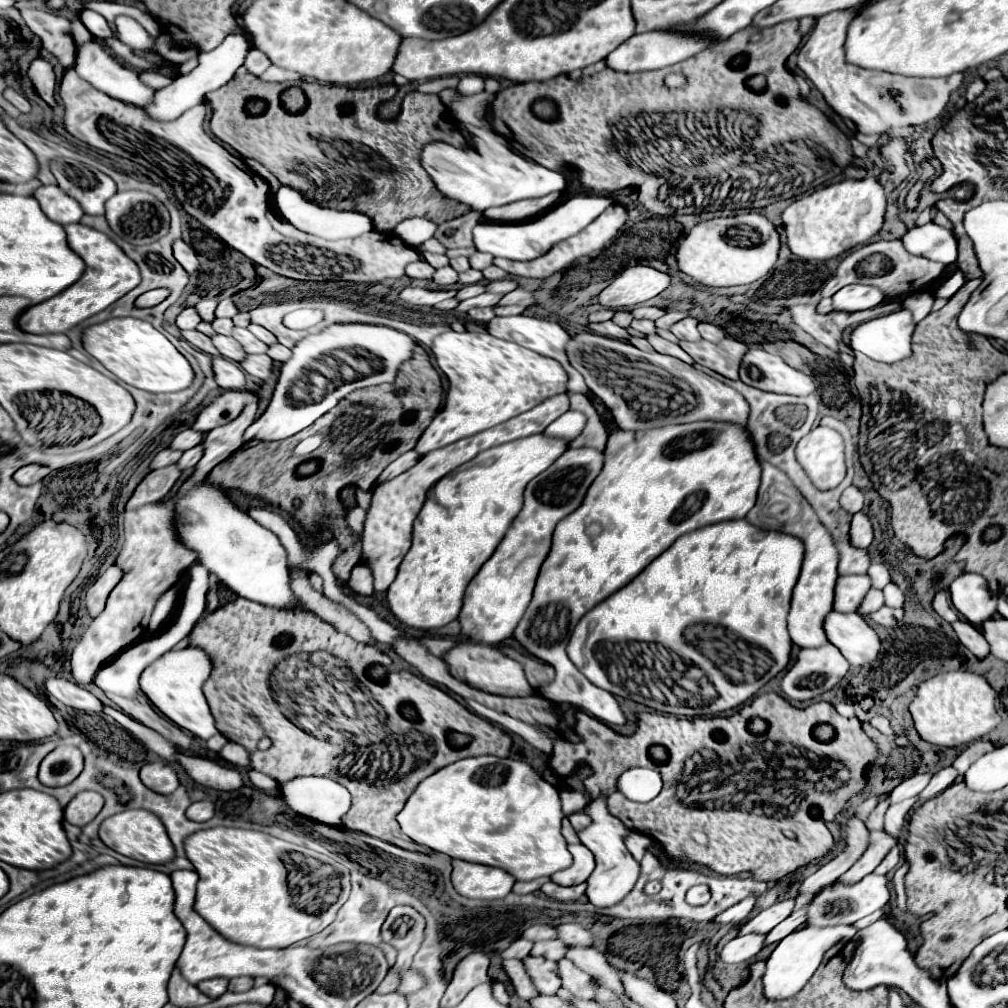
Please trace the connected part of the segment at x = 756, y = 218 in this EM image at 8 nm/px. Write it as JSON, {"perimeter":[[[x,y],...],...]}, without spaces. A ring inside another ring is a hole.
{"perimeter":[[[758,213],[718,217],[710,221],[700,221],[688,235],[680,241],[676,259],[678,269],[690,275],[694,281],[706,287],[732,287],[746,285],[766,277],[778,259],[780,237],[776,227]]]}

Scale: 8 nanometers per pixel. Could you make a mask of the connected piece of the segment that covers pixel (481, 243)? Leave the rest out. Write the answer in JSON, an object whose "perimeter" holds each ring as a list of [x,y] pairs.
{"perimeter":[[[577,194],[568,201],[562,201],[548,209],[546,213],[524,221],[524,223],[478,223],[474,227],[474,245],[478,251],[492,253],[494,257],[504,257],[512,261],[532,261],[544,255],[556,241],[564,241],[576,233],[580,233],[588,223],[592,223],[606,207],[614,203],[614,199],[604,195]]]}

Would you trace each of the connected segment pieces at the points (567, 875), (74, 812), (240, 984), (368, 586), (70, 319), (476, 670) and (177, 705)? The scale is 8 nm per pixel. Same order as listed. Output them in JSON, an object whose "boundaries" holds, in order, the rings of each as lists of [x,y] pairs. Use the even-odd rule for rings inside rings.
{"boundaries":[[[[582,843],[568,845],[568,851],[572,853],[574,863],[568,869],[562,869],[562,871],[558,871],[558,873],[554,873],[550,877],[554,883],[566,885],[566,887],[584,883],[588,879],[588,875],[592,873],[592,869],[594,869],[594,857]]],[[[82,791],[78,793],[68,807],[64,809],[64,817],[68,823],[84,827],[88,825],[104,807],[104,797],[96,791]]],[[[236,977],[236,979],[230,979],[230,983],[228,983],[228,991],[232,991],[232,993],[248,991],[248,989],[252,989],[252,983],[254,983],[252,977]]],[[[356,565],[356,567],[352,569],[352,575],[350,575],[350,579],[348,579],[346,585],[348,585],[354,593],[358,593],[358,595],[370,597],[370,595],[374,593],[372,575],[368,573],[368,567],[364,567],[364,565]]],[[[80,223],[64,225],[66,231],[66,243],[68,247],[84,261],[86,269],[82,277],[72,285],[70,289],[64,289],[52,299],[46,299],[38,305],[28,307],[20,317],[18,317],[18,327],[26,333],[66,333],[80,321],[100,313],[114,301],[118,301],[122,295],[126,295],[130,289],[134,289],[140,283],[140,273],[136,269],[136,263],[124,255],[124,251],[104,233],[90,229]]],[[[472,643],[456,645],[444,657],[444,661],[450,665],[454,677],[460,677],[460,681],[468,681],[468,685],[476,689],[484,689],[488,693],[506,697],[526,697],[533,693],[520,663],[512,661],[510,657],[504,657],[496,647],[472,645]]],[[[180,649],[168,651],[152,665],[148,665],[140,675],[140,689],[142,693],[178,727],[194,733],[196,737],[208,741],[212,735],[218,733],[214,727],[214,717],[208,709],[208,703],[202,693],[202,683],[208,679],[212,665],[204,651],[200,649]]]]}

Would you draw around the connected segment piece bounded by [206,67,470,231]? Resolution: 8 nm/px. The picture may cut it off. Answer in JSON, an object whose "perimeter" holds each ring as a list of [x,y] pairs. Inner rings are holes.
{"perimeter":[[[244,67],[236,71],[236,75],[220,89],[206,95],[212,105],[212,125],[210,131],[232,149],[236,149],[242,157],[254,159],[262,163],[282,185],[292,187],[306,195],[308,201],[340,209],[340,211],[360,211],[372,219],[374,229],[392,231],[400,221],[408,217],[424,217],[434,221],[436,225],[456,219],[470,211],[468,205],[460,205],[460,201],[444,197],[430,175],[420,165],[420,149],[428,141],[444,139],[452,145],[466,145],[460,131],[448,123],[448,119],[436,111],[436,107],[444,107],[438,95],[426,95],[420,91],[410,91],[400,103],[400,109],[394,113],[388,109],[388,103],[396,97],[396,85],[376,85],[376,87],[340,87],[340,85],[320,85],[320,83],[302,83],[302,91],[306,95],[306,109],[302,113],[288,113],[280,101],[280,95],[290,87],[290,83],[264,83]],[[254,99],[266,103],[262,115],[250,115],[246,105]]]}

